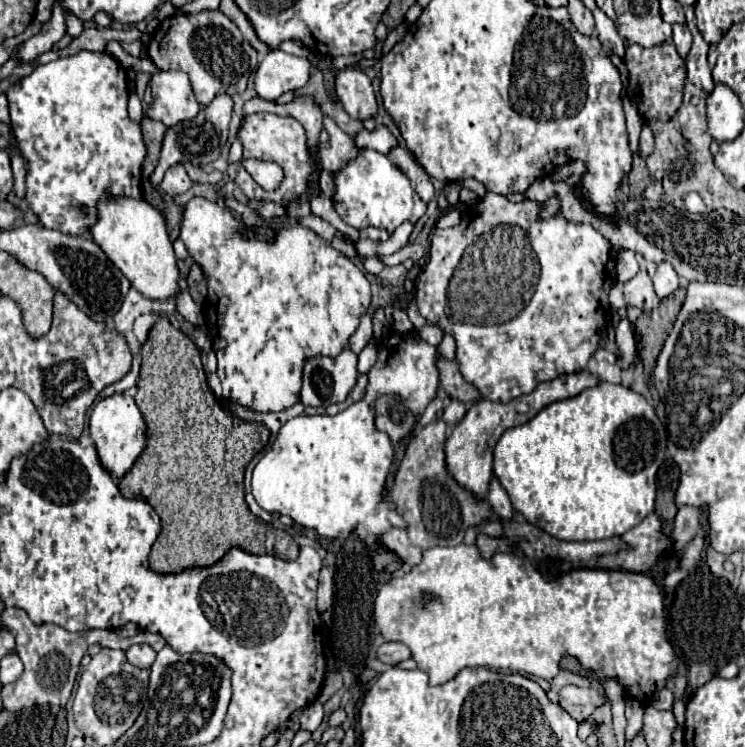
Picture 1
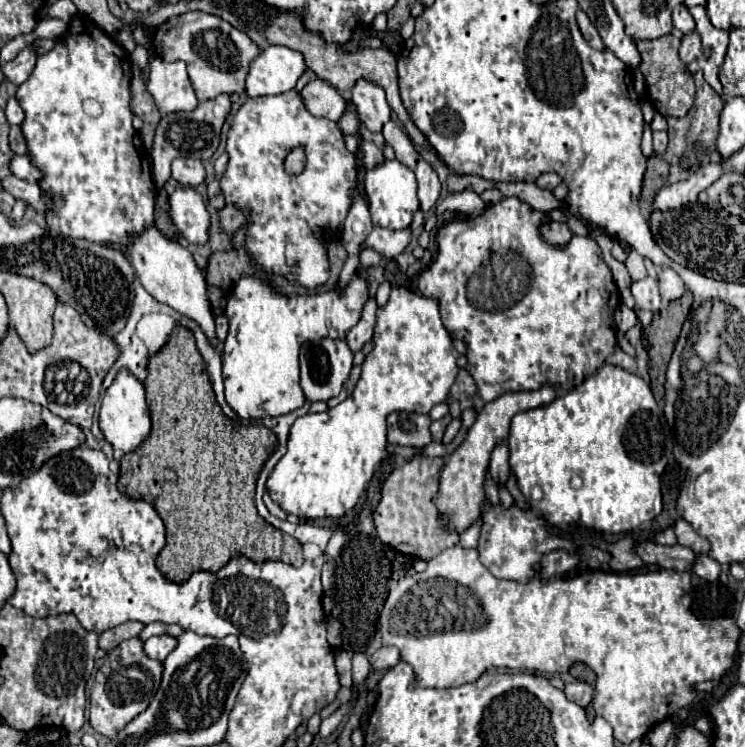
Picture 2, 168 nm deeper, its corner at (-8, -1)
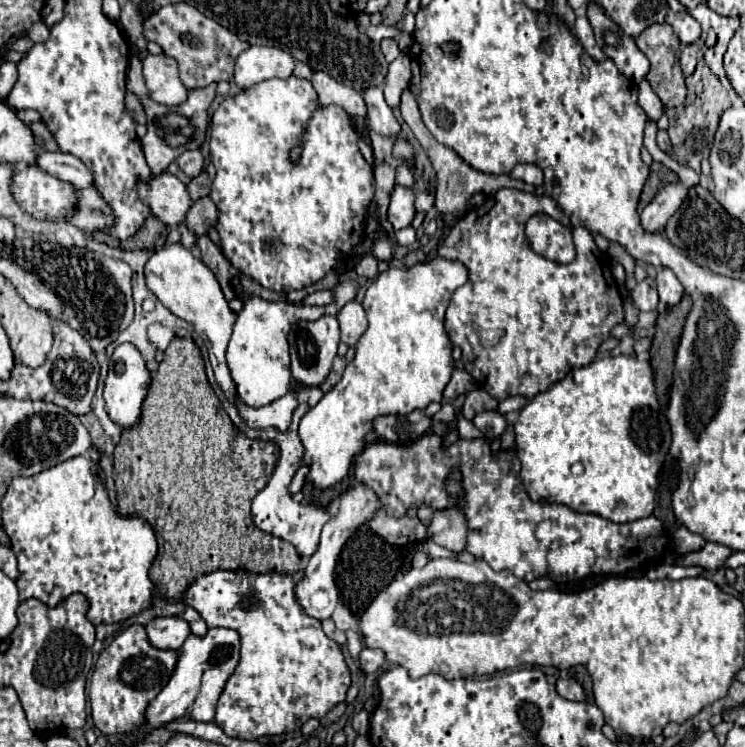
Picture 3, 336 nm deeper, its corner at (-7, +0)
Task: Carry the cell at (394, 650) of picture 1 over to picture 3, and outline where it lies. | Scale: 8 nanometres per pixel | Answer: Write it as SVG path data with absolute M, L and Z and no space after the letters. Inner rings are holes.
M363 648L361 656L359 656L359 662L361 662L361 670L365 674L373 674L373 672L377 672L379 668L383 668L387 664L387 658L385 658L383 650Z

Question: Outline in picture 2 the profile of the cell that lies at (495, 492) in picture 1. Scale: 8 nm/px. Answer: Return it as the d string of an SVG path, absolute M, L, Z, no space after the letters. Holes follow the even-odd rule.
M502 441L494 447L492 457L490 457L490 473L494 477L494 481L506 481L508 473L510 473L510 465L508 465L508 443Z

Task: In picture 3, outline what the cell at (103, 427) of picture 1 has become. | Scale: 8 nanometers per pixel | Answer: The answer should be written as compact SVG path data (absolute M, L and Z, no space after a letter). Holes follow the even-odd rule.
M121 344L115 348L111 362L109 362L109 374L105 380L105 390L103 390L103 398L105 398L105 408L109 418L121 426L123 430L133 428L139 424L141 418L141 406L143 400L147 396L147 388L149 388L151 376L149 370L145 366L145 360L141 358L141 354L135 350L135 346L131 344Z

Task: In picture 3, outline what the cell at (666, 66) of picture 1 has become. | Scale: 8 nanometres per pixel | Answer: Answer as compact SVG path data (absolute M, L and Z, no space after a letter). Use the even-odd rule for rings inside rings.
M653 24L649 26L643 34L639 34L635 38L639 50L647 56L647 60L651 62L651 70L647 74L647 80L653 88L653 92L661 98L665 108L677 108L685 102L687 96L687 86L685 86L685 76L679 68L679 48L681 42L677 38L677 34L673 32L673 28L669 24Z

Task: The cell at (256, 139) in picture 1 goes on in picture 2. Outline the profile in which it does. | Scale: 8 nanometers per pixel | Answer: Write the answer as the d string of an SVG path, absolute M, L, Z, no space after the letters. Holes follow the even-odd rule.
M290 89L288 93L254 97L236 111L226 139L228 165L220 179L220 187L228 205L242 209L248 215L246 221L246 249L256 257L256 267L266 273L282 275L302 287L314 289L328 281L330 267L324 241L330 239L330 231L342 233L342 219L346 219L352 207L354 195L358 193L358 157L344 145L344 133L338 123L318 119L308 113L300 91ZM296 147L306 147L308 165L300 175L288 175L284 171L284 157Z

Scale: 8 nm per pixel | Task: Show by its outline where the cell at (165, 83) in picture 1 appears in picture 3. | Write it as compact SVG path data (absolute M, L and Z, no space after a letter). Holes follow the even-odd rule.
M147 54L143 58L143 76L149 88L149 96L165 106L179 106L187 100L187 88L183 86L177 70L177 60L165 54Z

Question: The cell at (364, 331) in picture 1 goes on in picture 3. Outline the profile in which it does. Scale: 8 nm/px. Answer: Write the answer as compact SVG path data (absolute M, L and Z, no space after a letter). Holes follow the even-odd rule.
M349 302L343 306L343 310L337 314L339 326L341 326L341 342L347 346L355 346L359 336L367 330L367 314L359 302Z

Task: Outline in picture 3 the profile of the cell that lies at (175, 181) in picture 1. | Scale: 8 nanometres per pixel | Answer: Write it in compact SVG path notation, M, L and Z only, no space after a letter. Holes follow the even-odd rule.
M195 150L195 152L183 152L177 158L177 164L179 164L181 172L185 172L189 178L195 178L203 170L203 156L201 156L199 150Z

